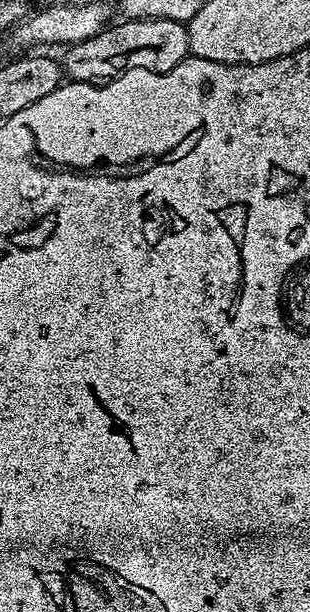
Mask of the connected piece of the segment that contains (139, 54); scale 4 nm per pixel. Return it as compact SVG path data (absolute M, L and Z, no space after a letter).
M120 21L109 25L94 37L78 41L62 55L64 74L73 83L111 81L123 71L146 69L150 73L166 73L189 58L188 29L178 21Z

